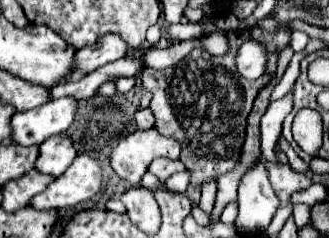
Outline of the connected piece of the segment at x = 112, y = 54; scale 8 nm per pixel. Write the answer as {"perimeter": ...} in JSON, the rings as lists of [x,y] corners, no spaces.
{"perimeter":[[[102,35],[102,39],[98,39],[98,43],[94,43],[94,47],[82,47],[76,53],[76,63],[74,63],[70,81],[82,79],[84,75],[96,71],[98,67],[124,57],[128,51],[130,51],[130,47],[126,47],[126,43],[122,43],[122,39],[118,39],[118,35]]]}

